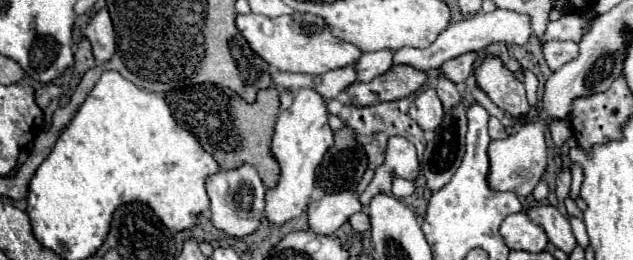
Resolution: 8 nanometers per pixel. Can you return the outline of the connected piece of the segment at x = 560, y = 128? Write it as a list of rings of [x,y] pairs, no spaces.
[[[552,119],[550,121],[550,137],[556,147],[562,147],[572,137],[572,129],[570,129],[568,121],[566,119]]]

